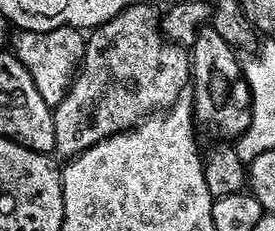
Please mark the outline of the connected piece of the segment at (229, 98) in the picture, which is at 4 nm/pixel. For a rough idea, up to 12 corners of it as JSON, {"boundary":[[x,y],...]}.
{"boundary":[[209,23],[189,47],[196,122],[227,139],[250,123],[236,50]]}

